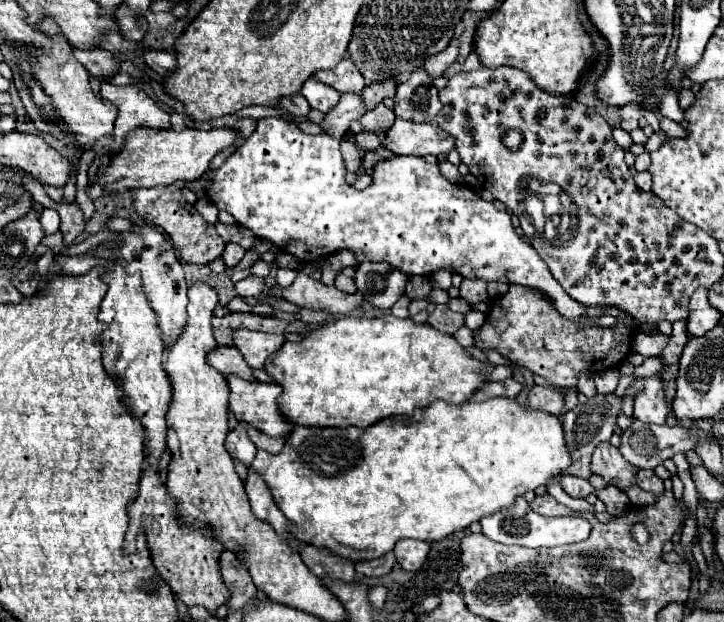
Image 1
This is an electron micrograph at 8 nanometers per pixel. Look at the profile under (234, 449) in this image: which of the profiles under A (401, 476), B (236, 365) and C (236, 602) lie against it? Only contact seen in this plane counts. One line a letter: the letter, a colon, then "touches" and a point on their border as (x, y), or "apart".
A: touches (253, 458)
B: apart
C: apart

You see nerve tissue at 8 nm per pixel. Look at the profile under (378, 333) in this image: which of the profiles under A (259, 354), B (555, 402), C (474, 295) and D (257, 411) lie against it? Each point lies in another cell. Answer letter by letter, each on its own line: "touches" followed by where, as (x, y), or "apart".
A: touches (273, 354)
B: apart
C: apart
D: touches (278, 405)

